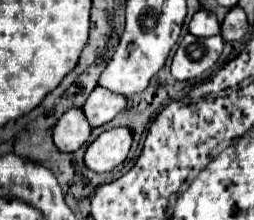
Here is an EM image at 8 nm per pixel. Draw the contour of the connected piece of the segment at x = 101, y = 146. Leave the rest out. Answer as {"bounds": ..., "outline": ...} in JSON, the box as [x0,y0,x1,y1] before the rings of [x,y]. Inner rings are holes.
{"bounds":[85,127,131,173],"outline":[[[125,127],[103,131],[85,151],[85,165],[95,173],[113,171],[127,159],[131,147],[131,131]]]}

